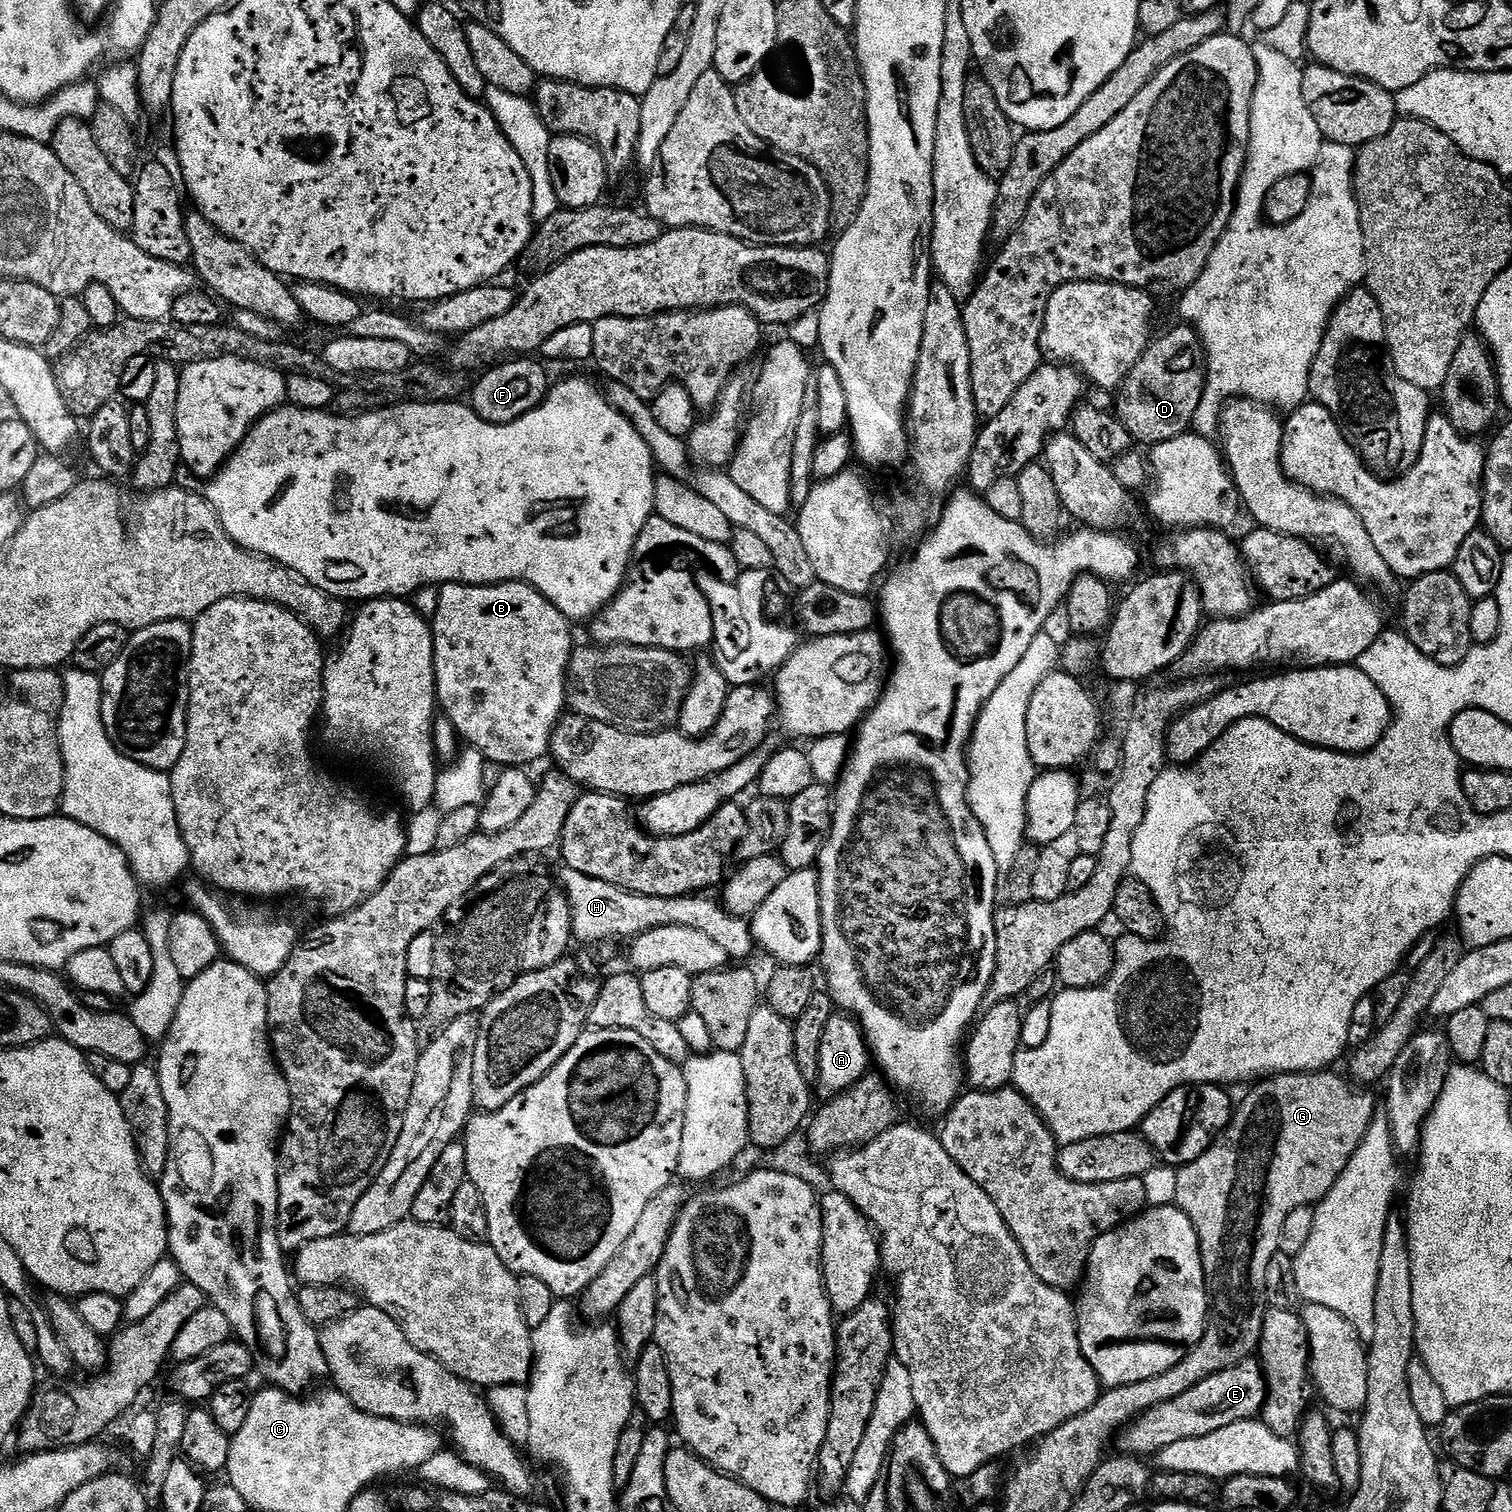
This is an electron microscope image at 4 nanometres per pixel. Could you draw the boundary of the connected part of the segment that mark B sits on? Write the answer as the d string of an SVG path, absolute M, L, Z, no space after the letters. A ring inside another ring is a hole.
M518 580L506 584L446 584L440 588L438 614L430 618L434 642L434 670L436 671L436 699L443 715L456 729L457 737L465 745L477 748L489 765L529 766L549 755L556 723L566 712L568 695L568 663L574 651L570 622L548 601L537 588Z

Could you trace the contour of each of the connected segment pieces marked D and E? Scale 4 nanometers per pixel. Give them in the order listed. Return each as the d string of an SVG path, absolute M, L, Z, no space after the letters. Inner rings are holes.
M1179 327L1170 329L1165 336L1157 335L1149 343L1134 370L1130 370L1118 389L1120 401L1114 412L1134 438L1156 436L1152 437L1155 443L1161 444L1170 438L1183 436L1193 427L1206 379L1204 343L1195 328Z
M1259 1359L1243 1360L1238 1366L1230 1366L1230 1370L1222 1370L1206 1378L1206 1382L1198 1382L1198 1386L1186 1390L1186 1394L1178 1394L1178 1398L1170 1402L1162 1402L1146 1410L1137 1420L1120 1430L1114 1444L1120 1447L1117 1449L1121 1453L1152 1458L1174 1442L1183 1442L1186 1438L1202 1438L1206 1434L1214 1434L1214 1430L1222 1430L1222 1426L1259 1417L1266 1401L1268 1381L1264 1379L1264 1369Z

